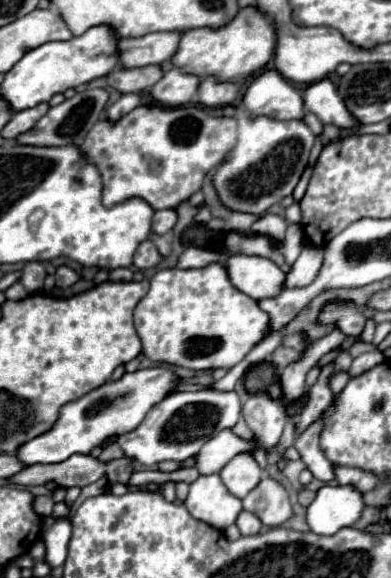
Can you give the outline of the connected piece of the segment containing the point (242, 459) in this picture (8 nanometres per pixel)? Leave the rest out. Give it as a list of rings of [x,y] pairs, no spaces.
[[[239,453],[221,469],[221,479],[231,495],[243,499],[261,481],[261,467],[251,453]]]

